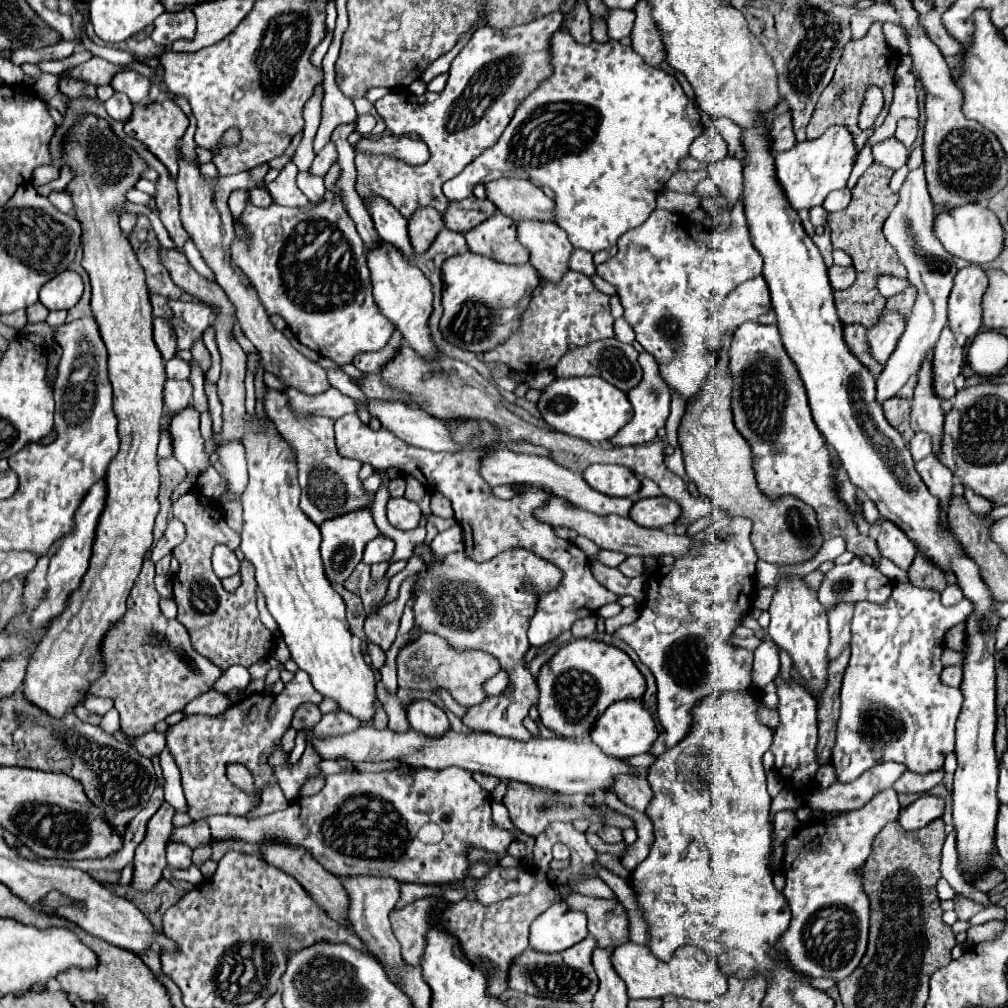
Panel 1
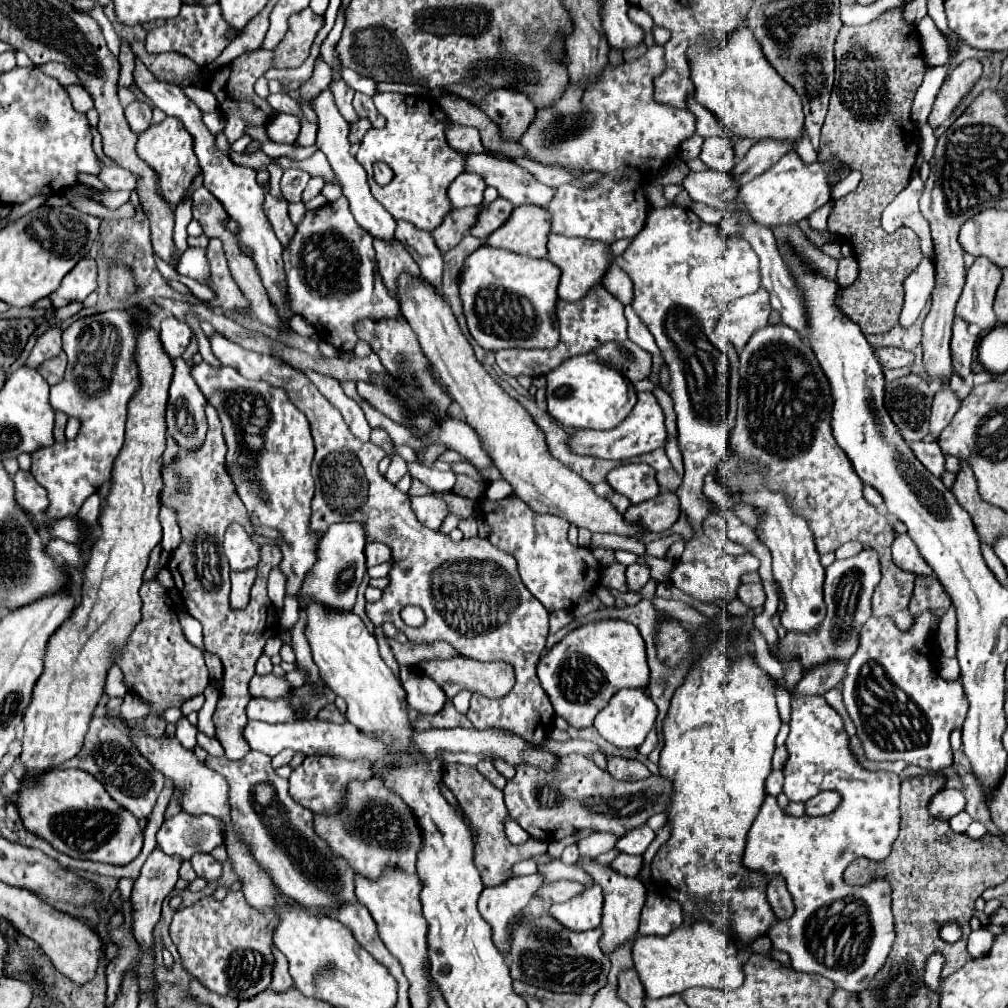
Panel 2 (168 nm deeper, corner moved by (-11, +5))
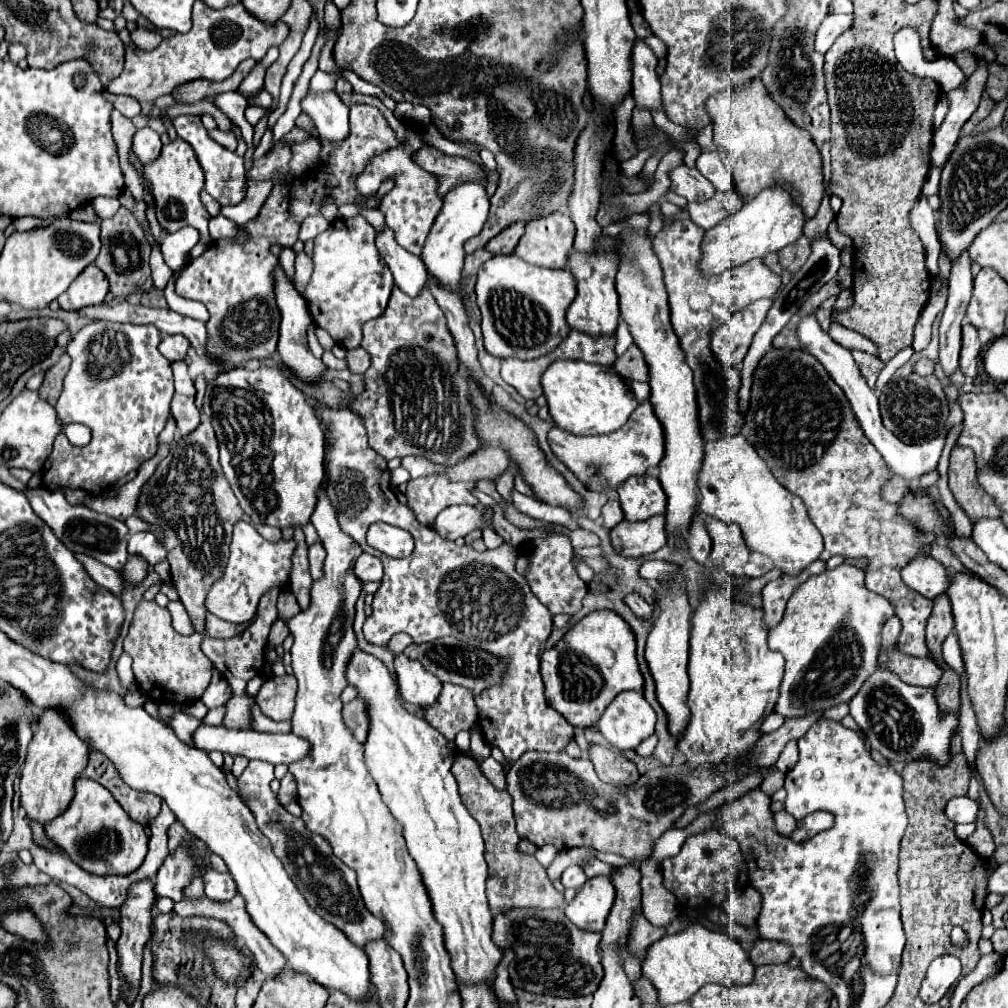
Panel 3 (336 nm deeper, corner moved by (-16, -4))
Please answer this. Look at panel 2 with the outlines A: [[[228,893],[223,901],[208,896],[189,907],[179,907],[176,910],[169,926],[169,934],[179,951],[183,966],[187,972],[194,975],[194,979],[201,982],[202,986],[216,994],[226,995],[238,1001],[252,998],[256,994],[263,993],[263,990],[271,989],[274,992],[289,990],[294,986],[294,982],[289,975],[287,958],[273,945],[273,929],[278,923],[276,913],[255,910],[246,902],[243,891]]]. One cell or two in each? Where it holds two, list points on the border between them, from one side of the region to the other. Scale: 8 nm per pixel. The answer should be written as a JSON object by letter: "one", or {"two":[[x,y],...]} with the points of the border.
{"A":{"two":[[273,946],[271,948],[273,965],[269,988]]}}

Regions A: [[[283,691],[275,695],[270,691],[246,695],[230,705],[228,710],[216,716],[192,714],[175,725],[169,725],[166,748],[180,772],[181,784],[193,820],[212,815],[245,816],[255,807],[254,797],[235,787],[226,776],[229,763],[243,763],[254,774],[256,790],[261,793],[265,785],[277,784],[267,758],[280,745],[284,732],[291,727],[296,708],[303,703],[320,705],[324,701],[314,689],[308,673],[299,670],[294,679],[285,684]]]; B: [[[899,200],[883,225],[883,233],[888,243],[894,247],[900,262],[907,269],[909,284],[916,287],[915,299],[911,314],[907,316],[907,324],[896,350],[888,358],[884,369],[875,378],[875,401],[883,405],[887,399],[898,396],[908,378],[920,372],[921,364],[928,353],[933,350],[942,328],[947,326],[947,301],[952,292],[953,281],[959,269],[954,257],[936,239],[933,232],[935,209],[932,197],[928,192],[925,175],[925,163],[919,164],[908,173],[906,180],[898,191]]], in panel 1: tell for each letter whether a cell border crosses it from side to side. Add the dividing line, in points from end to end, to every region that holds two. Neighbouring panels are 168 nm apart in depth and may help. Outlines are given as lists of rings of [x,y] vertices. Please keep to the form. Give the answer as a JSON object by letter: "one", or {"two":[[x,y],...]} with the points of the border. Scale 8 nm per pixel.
{"A":"one","B":"one"}

